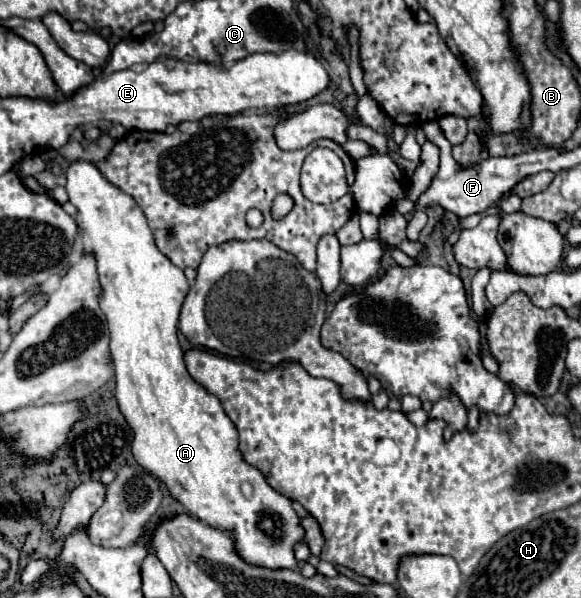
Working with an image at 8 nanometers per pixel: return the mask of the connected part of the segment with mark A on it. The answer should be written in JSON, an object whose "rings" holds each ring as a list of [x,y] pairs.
{"rings":[[[85,159],[73,161],[65,171],[65,179],[69,201],[77,207],[75,221],[79,227],[81,249],[83,253],[93,255],[97,263],[101,285],[99,307],[111,333],[109,351],[117,377],[115,397],[123,417],[135,433],[133,457],[143,469],[159,477],[191,515],[211,527],[231,533],[235,547],[245,561],[251,561],[253,565],[267,565],[269,569],[297,569],[293,545],[303,539],[303,529],[291,507],[291,499],[275,493],[275,489],[263,481],[263,475],[239,457],[239,449],[235,445],[235,425],[231,425],[231,419],[223,413],[219,399],[211,397],[197,381],[193,381],[185,367],[183,349],[177,339],[179,311],[189,291],[183,271],[171,265],[171,261],[157,249],[145,213],[135,199],[111,185],[93,163]]]}

